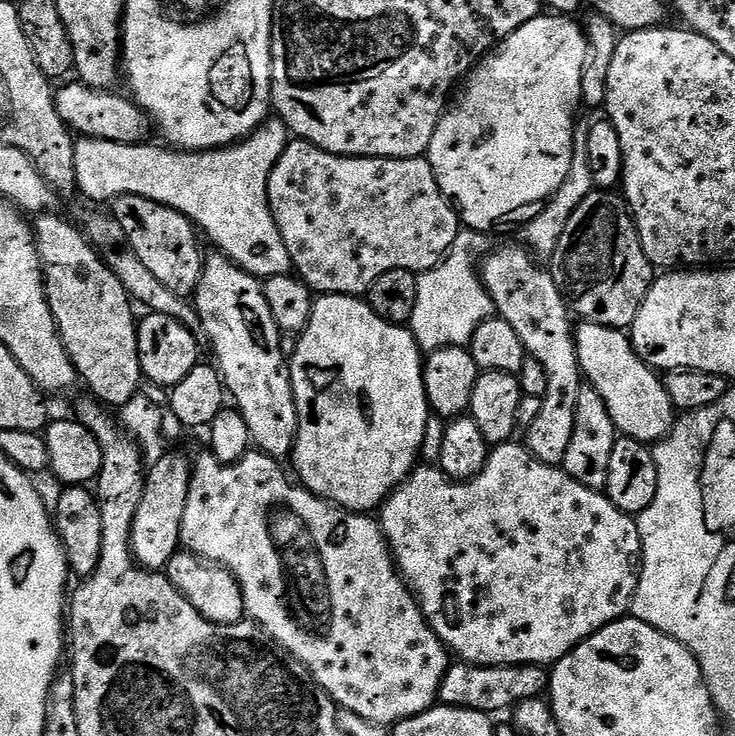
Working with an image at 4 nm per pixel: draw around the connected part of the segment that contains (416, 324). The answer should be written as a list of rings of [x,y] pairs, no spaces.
[[[463,229],[456,236],[448,255],[435,268],[417,277],[417,305],[414,306],[408,327],[421,351],[430,353],[446,346],[463,348],[471,343],[474,330],[478,330],[482,322],[493,319],[492,299],[484,288],[475,263],[472,264],[472,254],[487,249],[486,240],[483,233]]]

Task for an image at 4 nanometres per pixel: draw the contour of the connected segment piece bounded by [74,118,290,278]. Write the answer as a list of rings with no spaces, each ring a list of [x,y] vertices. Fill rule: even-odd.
[[[279,118],[264,120],[244,140],[228,144],[225,148],[211,148],[205,152],[185,152],[171,147],[159,148],[153,142],[143,144],[123,144],[106,142],[102,138],[81,136],[74,146],[74,174],[79,195],[88,200],[111,202],[120,196],[145,196],[159,204],[170,206],[191,220],[201,233],[208,235],[215,251],[227,260],[232,260],[239,268],[250,275],[264,278],[269,275],[268,260],[278,252],[280,231],[274,222],[274,214],[268,201],[270,174],[282,158],[284,147],[290,139],[288,127]]]

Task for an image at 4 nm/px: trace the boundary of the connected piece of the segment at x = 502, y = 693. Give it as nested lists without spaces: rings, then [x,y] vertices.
[[[456,662],[449,667],[442,678],[442,686],[438,697],[439,703],[446,706],[458,706],[466,710],[478,710],[489,714],[515,709],[523,700],[535,696],[543,697],[550,688],[550,672],[539,664],[519,664],[510,666],[478,666]]]

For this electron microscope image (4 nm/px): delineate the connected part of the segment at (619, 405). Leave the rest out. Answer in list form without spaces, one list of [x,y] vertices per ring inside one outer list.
[[[587,322],[577,323],[574,331],[580,371],[590,387],[598,390],[602,402],[606,402],[606,410],[610,410],[617,433],[649,446],[663,440],[672,431],[678,412],[672,407],[664,380],[636,354],[629,333]]]

